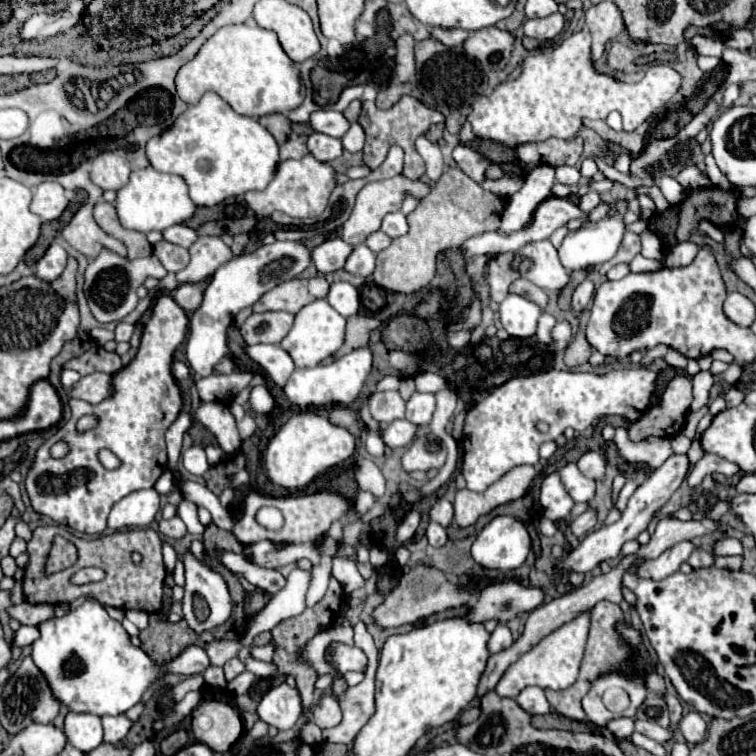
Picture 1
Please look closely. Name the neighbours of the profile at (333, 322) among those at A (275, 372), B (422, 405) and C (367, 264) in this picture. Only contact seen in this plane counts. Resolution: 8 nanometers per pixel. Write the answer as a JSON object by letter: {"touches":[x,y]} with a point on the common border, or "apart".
{"A":{"touches":[288,354]},"B":"apart","C":"apart"}

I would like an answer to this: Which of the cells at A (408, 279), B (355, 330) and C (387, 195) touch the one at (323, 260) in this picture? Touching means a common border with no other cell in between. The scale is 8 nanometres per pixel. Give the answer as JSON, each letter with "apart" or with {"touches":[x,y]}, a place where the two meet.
{"A":"apart","B":"apart","C":{"touches":[345,240]}}

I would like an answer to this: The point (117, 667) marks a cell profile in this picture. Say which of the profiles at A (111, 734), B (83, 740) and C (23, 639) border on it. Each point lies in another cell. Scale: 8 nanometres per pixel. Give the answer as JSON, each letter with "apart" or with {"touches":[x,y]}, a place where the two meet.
{"A":{"touches":[113,715]},"B":{"touches":[84,712]},"C":{"touches":[38,635]}}

